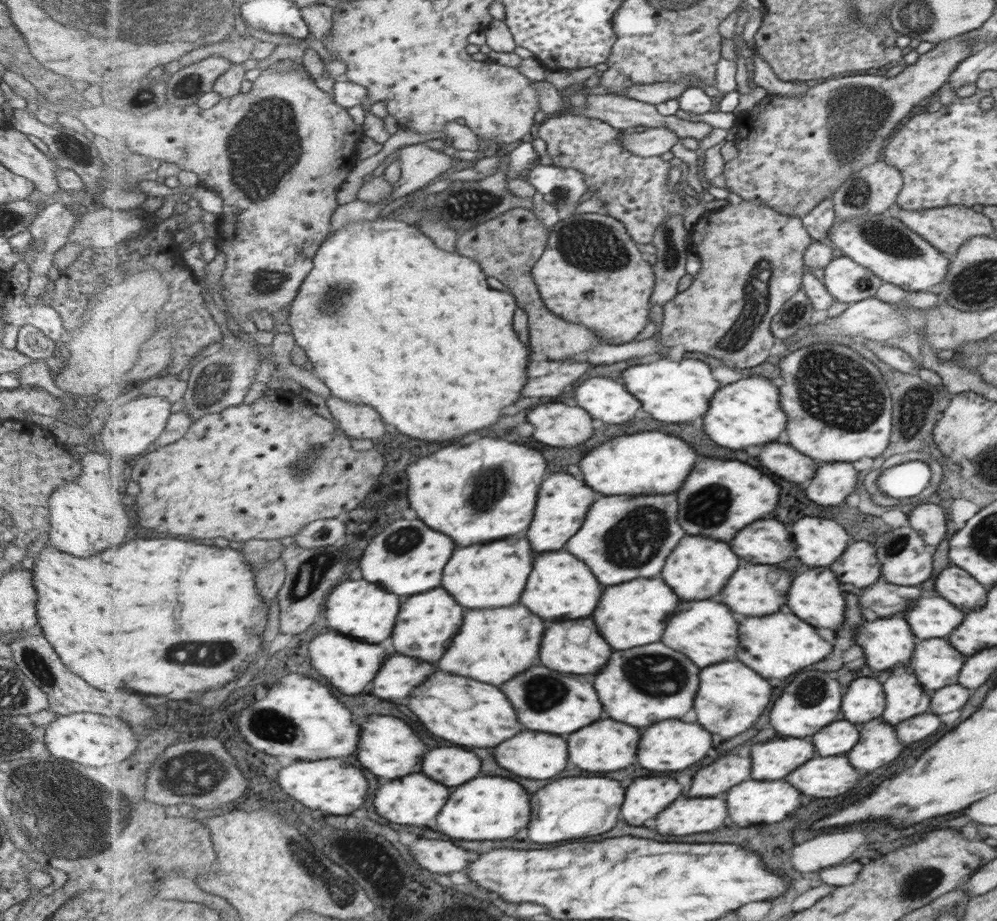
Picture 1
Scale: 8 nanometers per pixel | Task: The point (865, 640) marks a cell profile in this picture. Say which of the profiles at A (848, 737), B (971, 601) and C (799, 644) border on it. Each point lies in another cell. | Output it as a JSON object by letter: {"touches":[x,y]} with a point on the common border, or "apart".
{"A":"apart","B":"apart","C":"apart"}

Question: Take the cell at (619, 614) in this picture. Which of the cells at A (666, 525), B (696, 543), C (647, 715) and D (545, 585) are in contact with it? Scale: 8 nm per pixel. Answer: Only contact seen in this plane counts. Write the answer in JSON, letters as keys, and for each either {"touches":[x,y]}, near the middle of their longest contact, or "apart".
{"A":{"touches":[632,580]},"B":{"touches":[671,586]},"C":{"touches":[638,646]},"D":{"touches":[600,602]}}

